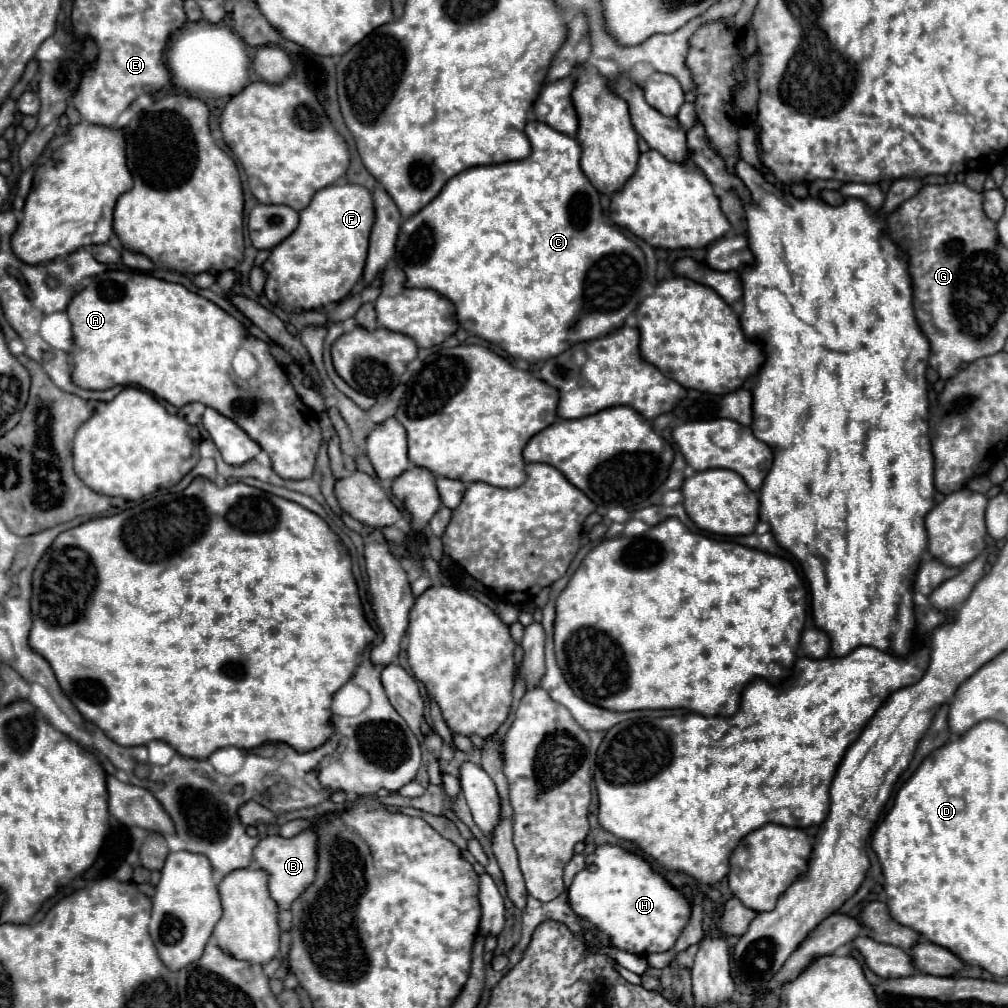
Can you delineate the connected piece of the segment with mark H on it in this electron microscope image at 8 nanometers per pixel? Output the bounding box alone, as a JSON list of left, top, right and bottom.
[568,843,692,957]

